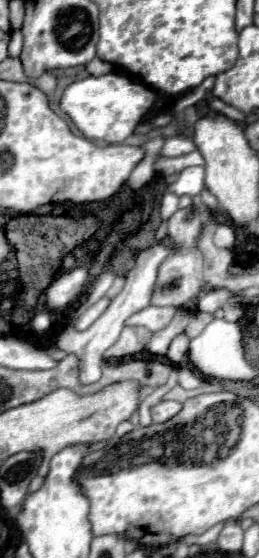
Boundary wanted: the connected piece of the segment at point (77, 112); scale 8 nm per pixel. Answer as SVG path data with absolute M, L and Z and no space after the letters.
M106 73L100 77L86 77L70 83L60 99L60 109L74 121L74 125L88 139L98 139L106 143L122 143L132 135L134 127L142 121L142 117L152 107L156 95L154 91L138 81L132 81L124 73Z

